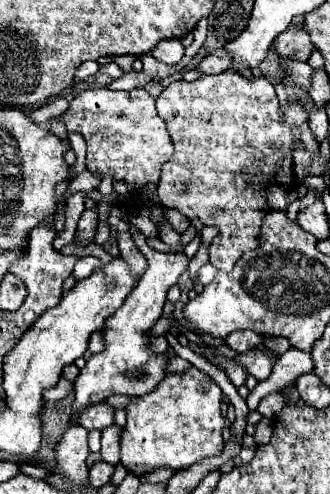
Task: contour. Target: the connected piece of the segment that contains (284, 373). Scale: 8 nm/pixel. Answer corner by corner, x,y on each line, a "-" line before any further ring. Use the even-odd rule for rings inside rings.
290,348
286,354
282,354
278,358
278,362
274,366
274,372
270,374
270,377
263,382
259,382
254,391
246,398
248,410
254,412
264,396
274,392
274,390
282,390
282,388
290,386
292,380
302,376
304,372
312,372
310,354
306,354
302,350
296,350
296,348

